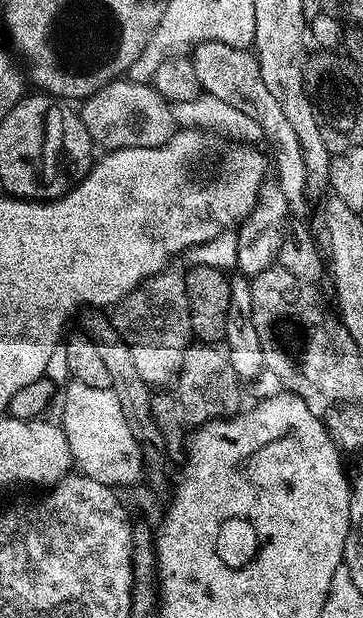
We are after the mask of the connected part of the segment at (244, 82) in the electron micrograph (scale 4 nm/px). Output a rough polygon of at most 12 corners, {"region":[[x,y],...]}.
{"region":[[199,41],[189,58],[206,94],[263,130],[288,204],[309,188],[301,141],[254,54]]}

